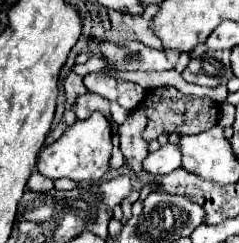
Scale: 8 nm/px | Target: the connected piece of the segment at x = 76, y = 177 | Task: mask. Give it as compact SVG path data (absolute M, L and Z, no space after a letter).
M102 113L90 115L86 121L76 121L72 127L68 127L58 141L44 147L38 155L36 169L44 177L56 181L62 177L68 177L72 181L98 181L108 171L108 161L112 153L112 131L110 123Z

